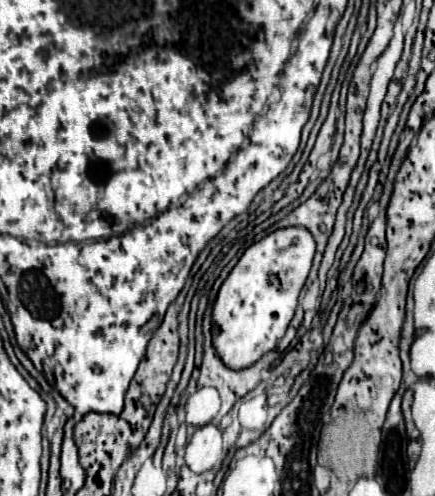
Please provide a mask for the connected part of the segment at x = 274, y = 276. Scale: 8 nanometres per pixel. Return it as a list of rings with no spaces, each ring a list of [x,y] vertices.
[[[307,228],[275,230],[245,250],[229,278],[221,284],[211,316],[213,348],[227,368],[243,370],[279,344],[295,314],[313,254],[315,240],[311,240]]]

